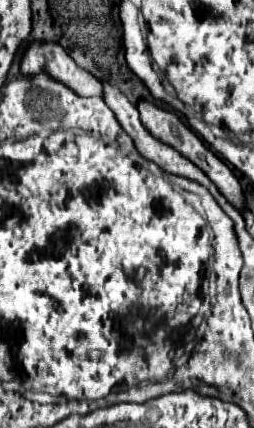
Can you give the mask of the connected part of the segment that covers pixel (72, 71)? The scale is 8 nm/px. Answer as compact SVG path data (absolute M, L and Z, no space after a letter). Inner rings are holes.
M31 42L21 62L21 74L35 76L39 72L49 74L57 82L63 82L67 88L71 88L79 96L103 98L103 84L95 76L91 76L87 70L81 70L75 64L75 60L71 60L69 54L59 44Z

